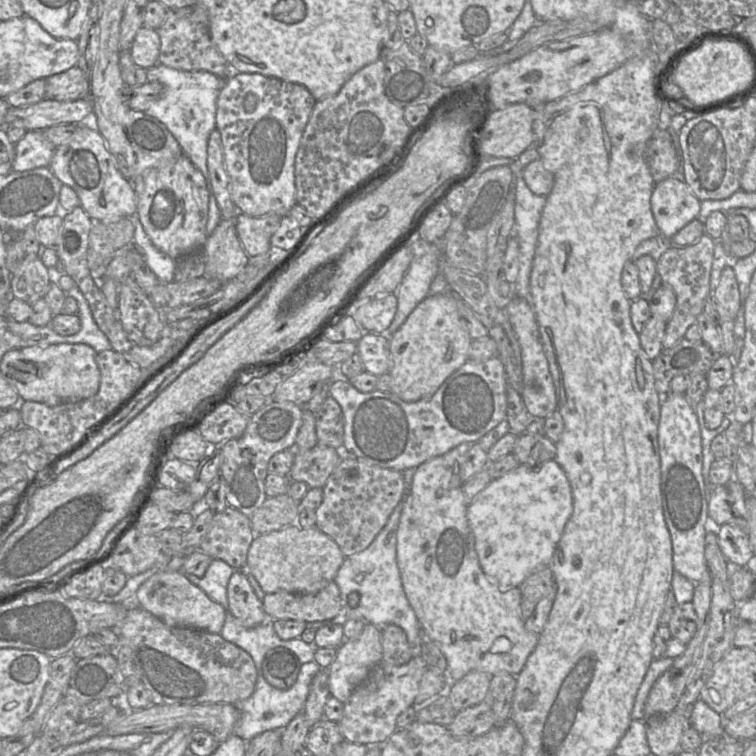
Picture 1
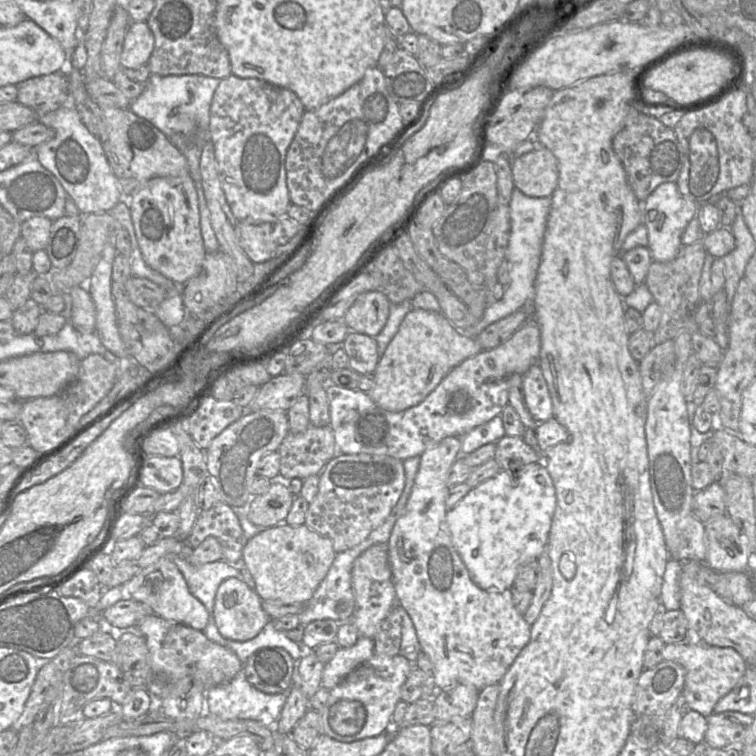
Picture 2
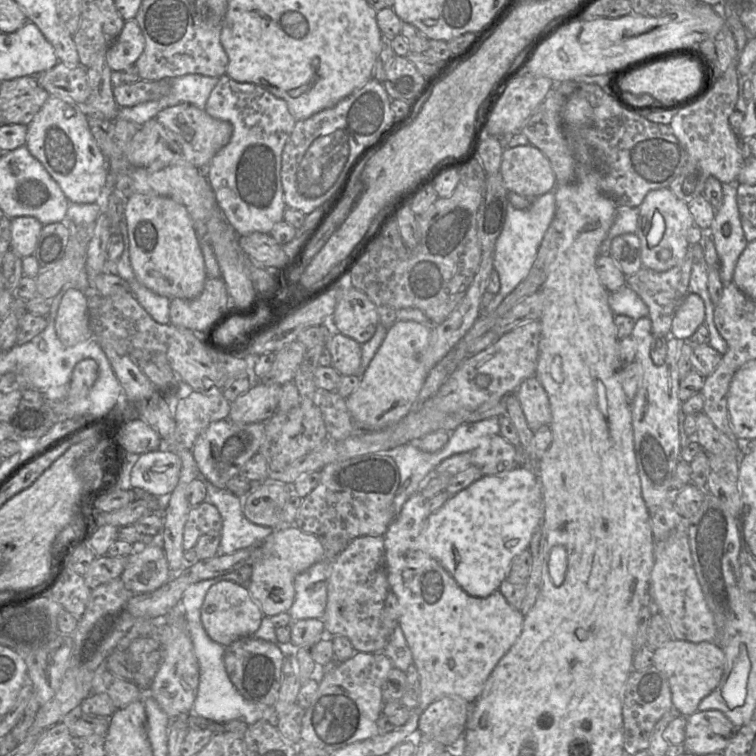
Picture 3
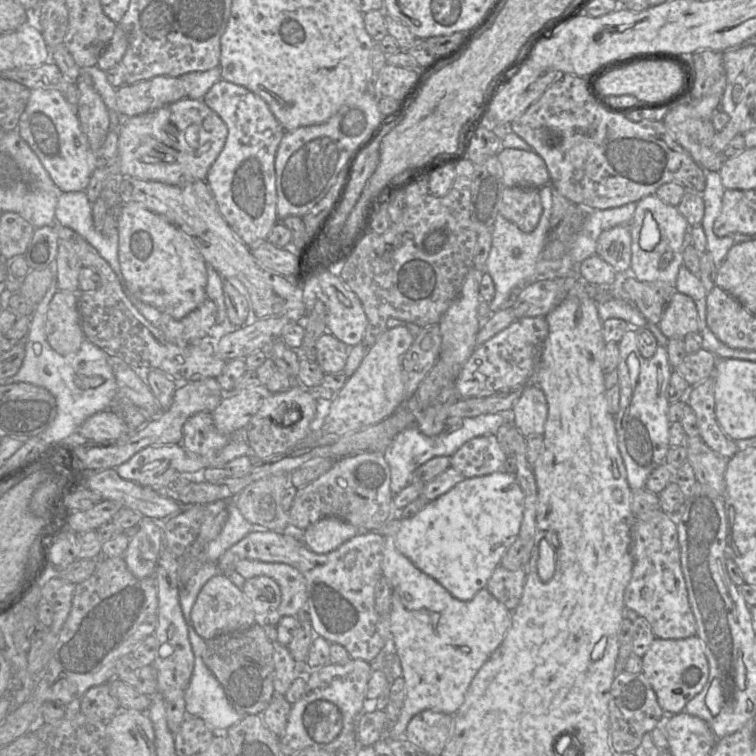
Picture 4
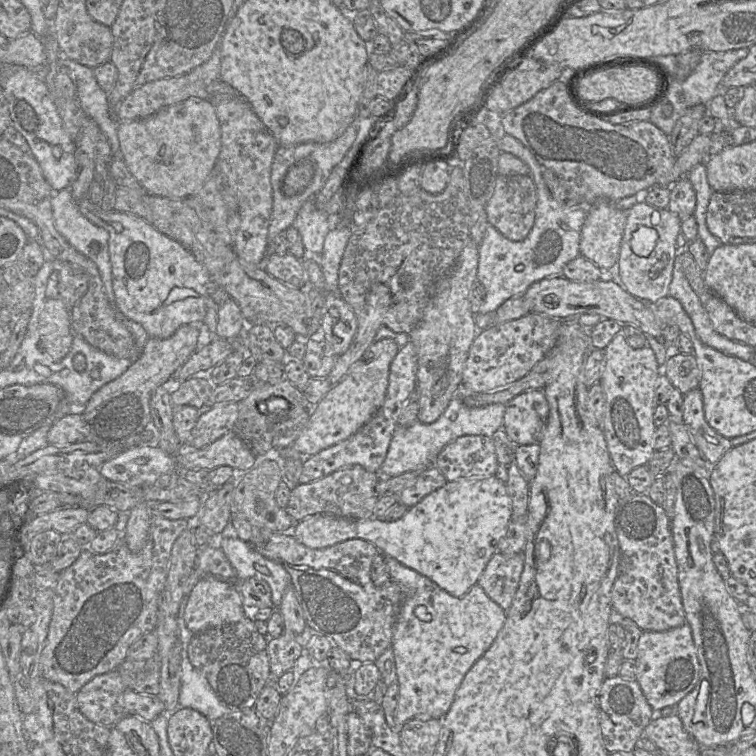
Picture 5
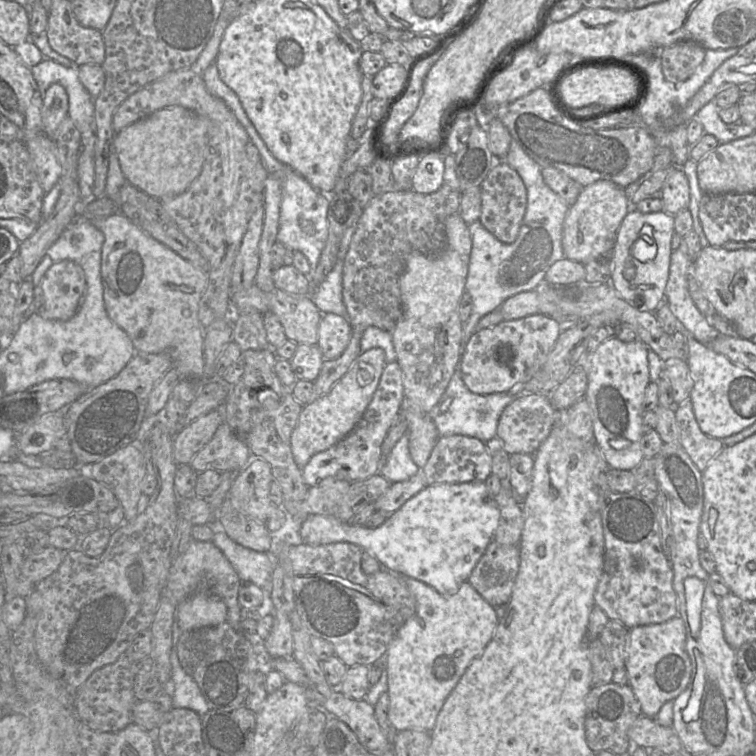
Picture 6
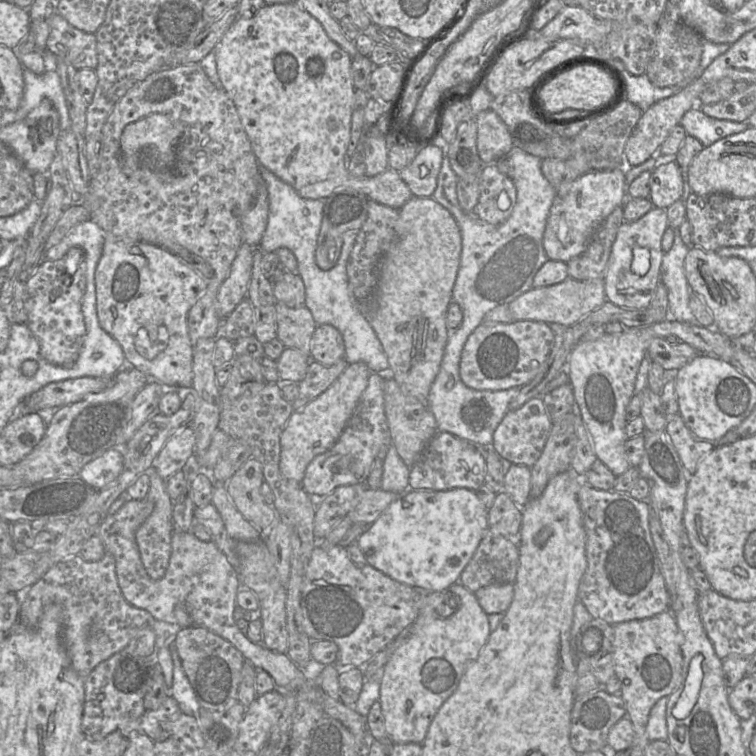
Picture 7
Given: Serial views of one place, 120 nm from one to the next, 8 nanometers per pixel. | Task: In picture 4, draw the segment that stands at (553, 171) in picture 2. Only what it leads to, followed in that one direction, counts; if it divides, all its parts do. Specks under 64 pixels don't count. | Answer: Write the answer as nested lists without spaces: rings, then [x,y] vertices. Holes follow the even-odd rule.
[[[503,148],[497,156],[504,187],[540,188],[550,183],[546,164],[535,151]]]

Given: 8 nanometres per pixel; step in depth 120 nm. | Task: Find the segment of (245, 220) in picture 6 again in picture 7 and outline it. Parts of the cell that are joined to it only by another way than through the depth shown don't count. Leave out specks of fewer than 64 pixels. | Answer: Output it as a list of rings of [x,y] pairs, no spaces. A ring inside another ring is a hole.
[[[190,63],[149,75],[115,104],[102,127],[98,173],[91,179],[88,192],[80,198],[80,203],[90,212],[90,220],[105,234],[111,234],[124,243],[145,242],[163,248],[179,244],[212,266],[214,276],[207,281],[206,291],[187,316],[189,337],[195,346],[201,338],[216,339],[221,335],[219,325],[222,320],[216,311],[217,294],[243,243],[240,219],[254,205],[260,182],[263,178],[259,164],[234,102],[224,89],[218,89],[210,81],[199,63]],[[151,114],[168,116],[178,130],[174,161],[169,170],[148,168],[148,160],[157,152],[155,145],[143,146],[137,156],[125,156],[121,151],[120,141],[125,127]]]

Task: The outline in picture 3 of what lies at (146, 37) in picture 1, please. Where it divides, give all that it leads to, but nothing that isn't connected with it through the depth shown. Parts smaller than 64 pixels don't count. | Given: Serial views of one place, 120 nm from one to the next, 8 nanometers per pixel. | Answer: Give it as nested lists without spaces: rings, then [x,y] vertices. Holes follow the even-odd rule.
[[[134,19],[126,20],[119,37],[106,51],[106,61],[112,71],[123,71],[136,61],[145,48],[145,38]]]

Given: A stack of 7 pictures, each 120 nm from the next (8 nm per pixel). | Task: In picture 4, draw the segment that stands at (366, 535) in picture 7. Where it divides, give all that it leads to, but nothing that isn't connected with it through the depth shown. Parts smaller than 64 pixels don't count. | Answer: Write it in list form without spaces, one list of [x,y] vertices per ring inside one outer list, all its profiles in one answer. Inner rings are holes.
[[[498,471],[498,472],[493,472],[492,474],[488,474],[488,475],[465,478],[463,481],[459,482],[458,484],[456,484],[452,489],[450,489],[448,492],[446,492],[442,496],[438,497],[437,499],[435,499],[433,501],[428,502],[427,505],[421,511],[419,511],[416,515],[414,515],[414,516],[412,516],[410,518],[391,518],[386,524],[383,525],[383,527],[381,527],[381,529],[379,529],[379,530],[371,530],[371,531],[379,531],[384,536],[386,536],[386,535],[393,536],[395,538],[396,547],[399,550],[399,552],[402,553],[405,557],[407,557],[415,565],[415,567],[417,567],[420,571],[422,571],[426,575],[430,576],[434,580],[436,580],[454,598],[456,598],[456,599],[458,599],[460,601],[468,601],[468,600],[471,600],[479,590],[481,590],[481,589],[486,587],[486,584],[487,584],[489,578],[491,577],[494,569],[498,565],[500,565],[500,562],[501,562],[501,559],[502,559],[503,555],[508,550],[508,548],[514,543],[514,541],[519,537],[520,526],[521,526],[521,522],[522,522],[522,519],[523,519],[523,510],[524,510],[524,493],[523,493],[521,487],[518,484],[518,481],[516,479],[515,474],[506,473],[504,471]],[[329,517],[329,518],[322,518],[317,522],[315,522],[314,524],[307,527],[302,532],[301,540],[311,551],[317,554],[327,554],[336,550],[343,543],[350,540],[351,538],[353,538],[354,536],[358,535],[361,532],[369,532],[369,531],[363,531],[358,527],[342,519]]]

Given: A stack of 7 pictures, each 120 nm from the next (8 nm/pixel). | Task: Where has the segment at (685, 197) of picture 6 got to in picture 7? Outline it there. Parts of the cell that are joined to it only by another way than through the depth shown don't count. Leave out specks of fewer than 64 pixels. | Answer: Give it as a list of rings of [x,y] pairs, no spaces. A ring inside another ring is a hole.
[[[674,159],[661,161],[652,171],[648,199],[654,207],[667,209],[683,195],[681,169]]]

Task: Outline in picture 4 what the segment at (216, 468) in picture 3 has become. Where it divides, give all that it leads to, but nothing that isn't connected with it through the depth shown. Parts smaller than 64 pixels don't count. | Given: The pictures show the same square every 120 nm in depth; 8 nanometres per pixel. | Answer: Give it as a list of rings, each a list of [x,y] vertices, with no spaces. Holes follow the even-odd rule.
[[[198,412],[189,417],[183,425],[183,438],[180,445],[191,454],[210,457],[224,448],[230,441],[230,435],[224,435],[216,429],[211,413]]]

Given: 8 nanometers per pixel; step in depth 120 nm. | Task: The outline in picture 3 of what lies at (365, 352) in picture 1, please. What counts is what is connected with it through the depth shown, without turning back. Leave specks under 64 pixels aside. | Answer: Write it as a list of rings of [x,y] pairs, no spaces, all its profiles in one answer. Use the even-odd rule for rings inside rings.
[[[339,332],[326,341],[331,354],[331,364],[341,375],[356,375],[361,364],[361,344]]]

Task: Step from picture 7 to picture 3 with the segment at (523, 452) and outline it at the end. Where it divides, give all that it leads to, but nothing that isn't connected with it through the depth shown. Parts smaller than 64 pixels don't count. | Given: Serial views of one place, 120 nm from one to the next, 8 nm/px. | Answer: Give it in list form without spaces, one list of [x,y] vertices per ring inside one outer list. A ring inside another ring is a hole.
[[[535,375],[525,379],[515,393],[531,430],[549,426],[552,418],[549,399]]]

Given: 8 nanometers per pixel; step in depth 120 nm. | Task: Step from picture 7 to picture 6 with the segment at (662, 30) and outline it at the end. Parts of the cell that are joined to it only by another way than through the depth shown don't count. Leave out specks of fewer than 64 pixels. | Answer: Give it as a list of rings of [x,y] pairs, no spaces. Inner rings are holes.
[[[680,41],[658,51],[664,78],[672,83],[689,79],[702,64],[705,49],[693,41]]]

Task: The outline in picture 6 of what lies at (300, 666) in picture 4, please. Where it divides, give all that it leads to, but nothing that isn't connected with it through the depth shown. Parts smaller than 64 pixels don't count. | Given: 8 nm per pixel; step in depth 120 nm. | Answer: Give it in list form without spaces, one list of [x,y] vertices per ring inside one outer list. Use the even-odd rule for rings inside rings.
[[[273,610],[274,618],[270,635],[264,640],[264,646],[270,657],[293,657],[292,626],[289,615]]]

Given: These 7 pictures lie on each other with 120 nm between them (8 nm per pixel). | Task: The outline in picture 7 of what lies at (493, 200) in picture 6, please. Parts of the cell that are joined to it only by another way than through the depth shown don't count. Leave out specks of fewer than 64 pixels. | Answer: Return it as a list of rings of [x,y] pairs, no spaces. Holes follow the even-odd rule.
[[[496,164],[483,165],[479,191],[473,214],[492,225],[505,222],[516,204],[517,191],[512,179],[500,172]]]

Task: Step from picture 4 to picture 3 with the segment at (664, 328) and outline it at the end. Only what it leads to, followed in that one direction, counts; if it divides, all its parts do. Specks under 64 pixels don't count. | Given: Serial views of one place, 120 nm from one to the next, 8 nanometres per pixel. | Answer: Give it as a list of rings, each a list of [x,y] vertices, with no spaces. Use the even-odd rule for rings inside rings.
[[[689,293],[674,315],[671,336],[687,341],[703,323],[705,323],[704,302],[699,295]]]

